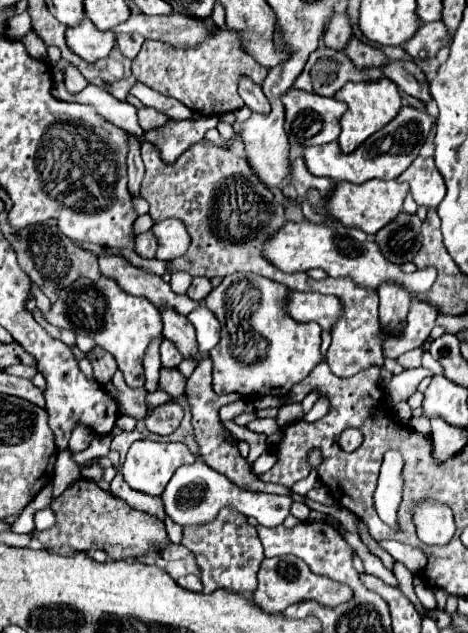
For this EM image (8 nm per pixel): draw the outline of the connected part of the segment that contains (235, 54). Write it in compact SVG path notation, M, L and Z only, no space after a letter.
M218 30L204 40L204 44L192 48L174 48L160 40L146 40L138 56L132 60L132 76L138 82L164 96L180 100L184 106L204 116L222 116L240 110L244 100L238 94L238 80L246 76L252 78L254 84L262 86L266 74L268 70L256 64L256 60L240 48L236 32L228 30Z

